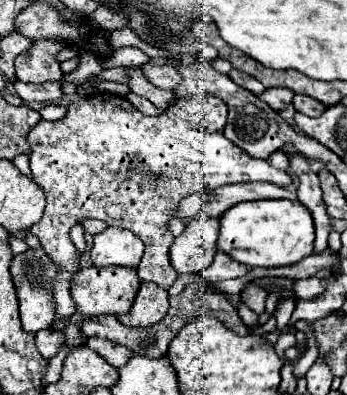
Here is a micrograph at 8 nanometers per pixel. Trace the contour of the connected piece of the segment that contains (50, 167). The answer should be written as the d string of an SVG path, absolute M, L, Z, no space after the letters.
M93 93L89 97L81 97L75 103L71 103L63 119L55 123L39 121L29 131L27 141L31 145L31 173L33 179L47 193L45 213L41 221L33 225L29 231L41 241L41 247L49 253L49 257L53 257L53 261L63 269L53 289L57 303L55 317L69 317L73 309L70 283L73 273L79 270L80 256L69 238L69 232L77 221L85 217L95 217L95 219L103 219L107 225L133 231L145 243L145 253L137 267L139 279L153 281L159 287L169 289L175 283L177 273L175 269L171 269L167 261L167 249L173 241L173 233L169 231L167 223L175 217L183 197L231 183L247 183L247 181L269 181L275 185L291 183L291 177L285 171L271 167L267 161L247 157L243 149L227 141L223 135L225 121L227 121L227 105L211 95L183 97L161 115L147 117L141 111L137 111L125 97L111 93Z

